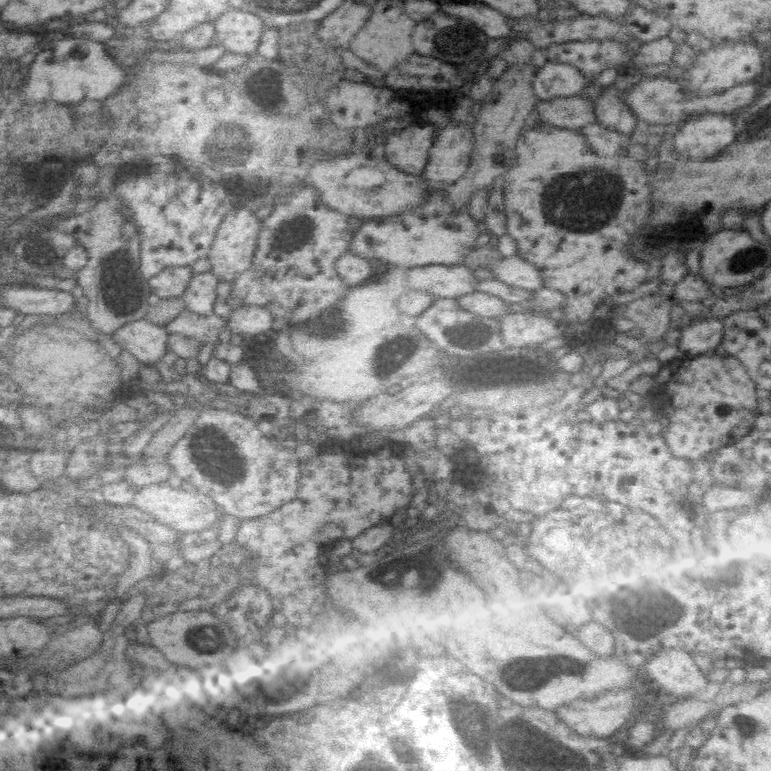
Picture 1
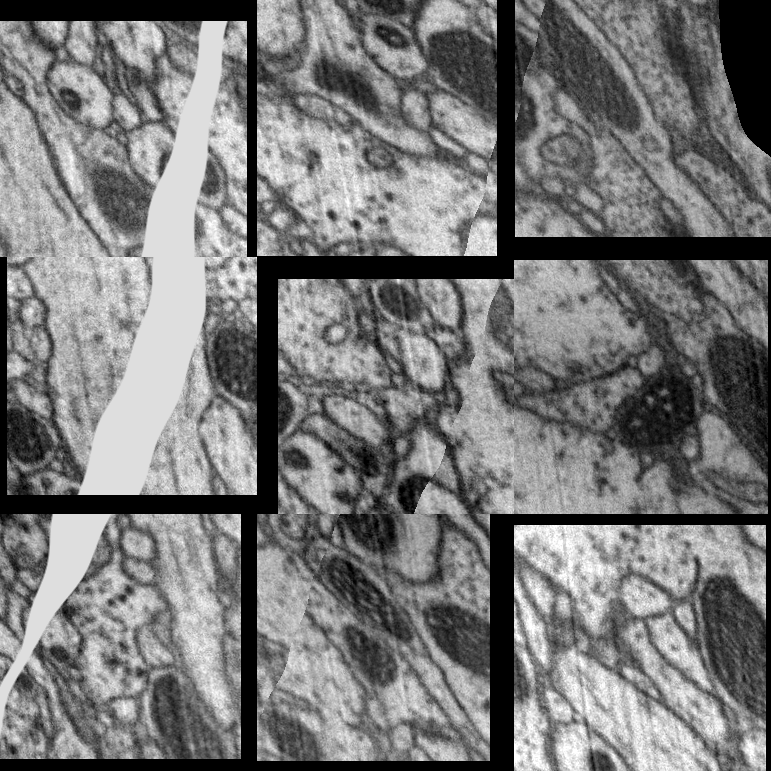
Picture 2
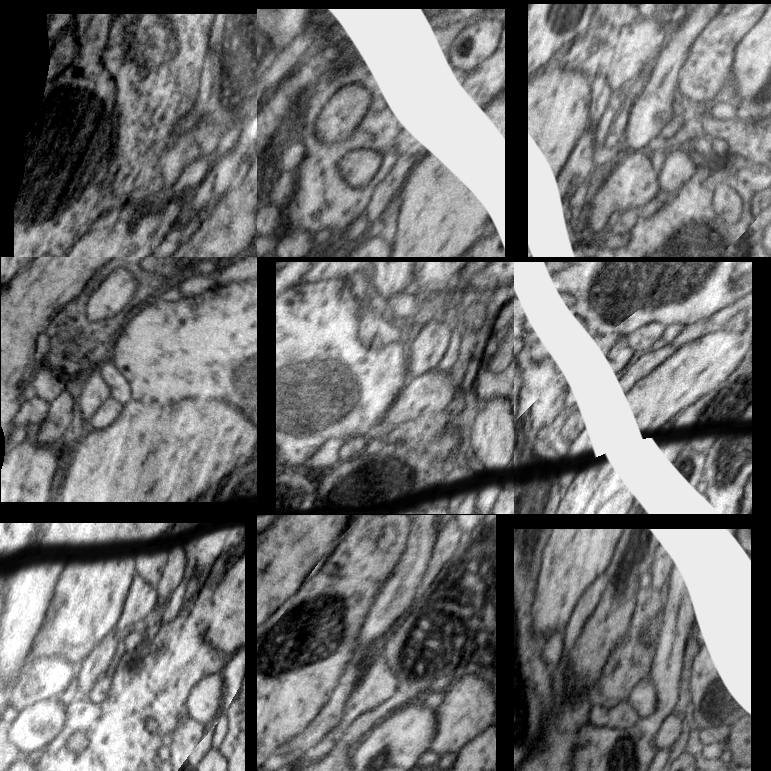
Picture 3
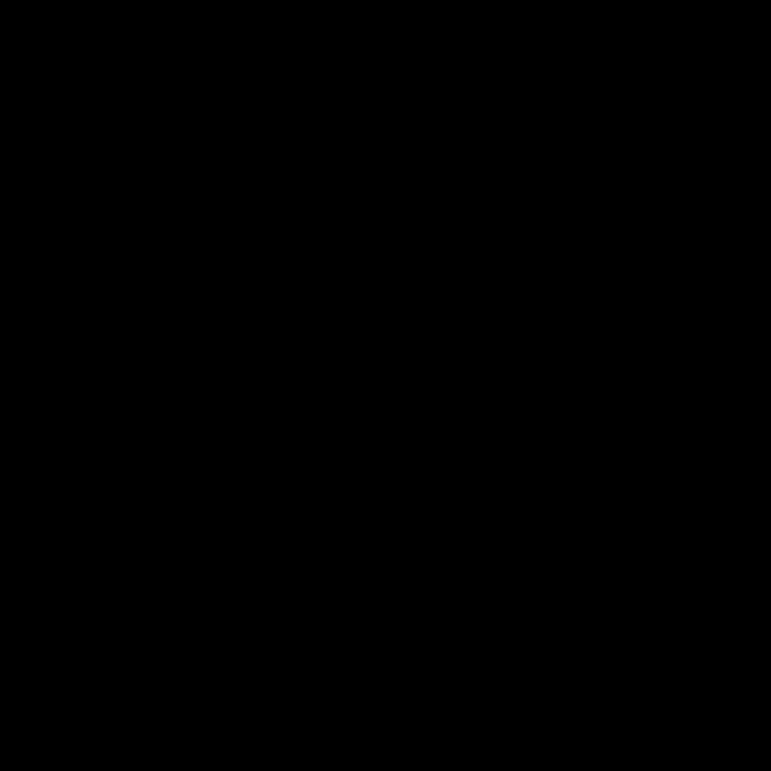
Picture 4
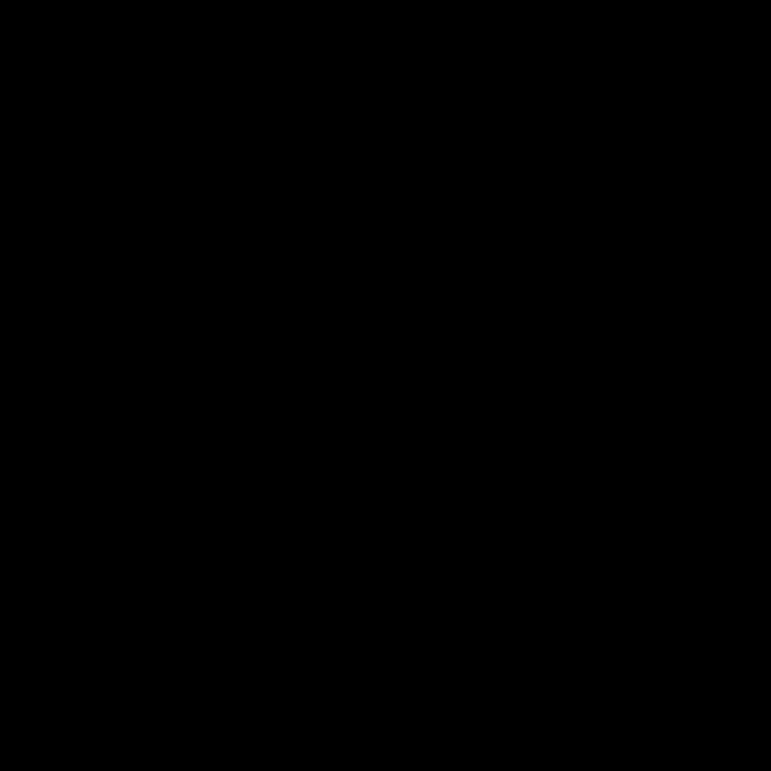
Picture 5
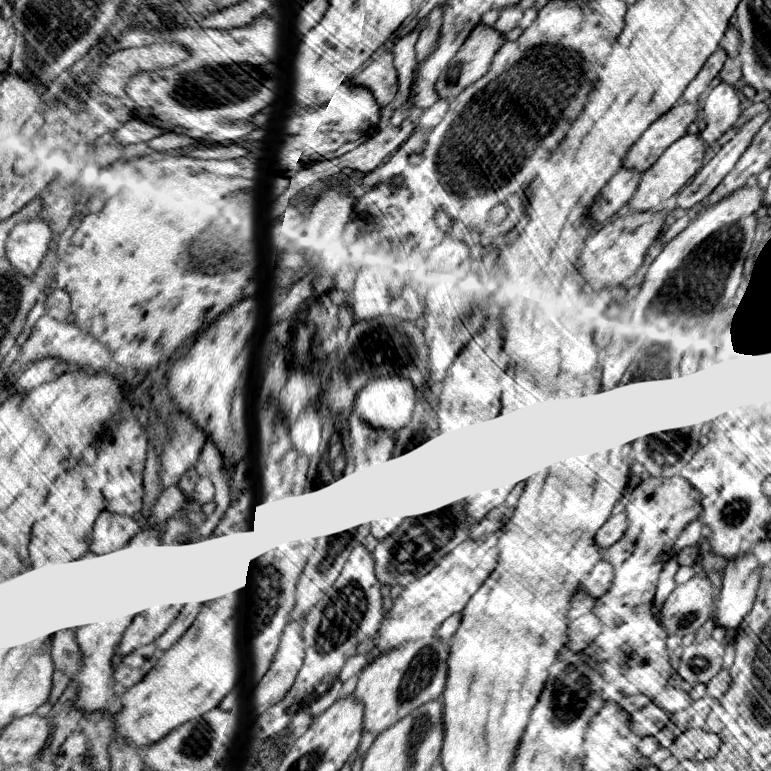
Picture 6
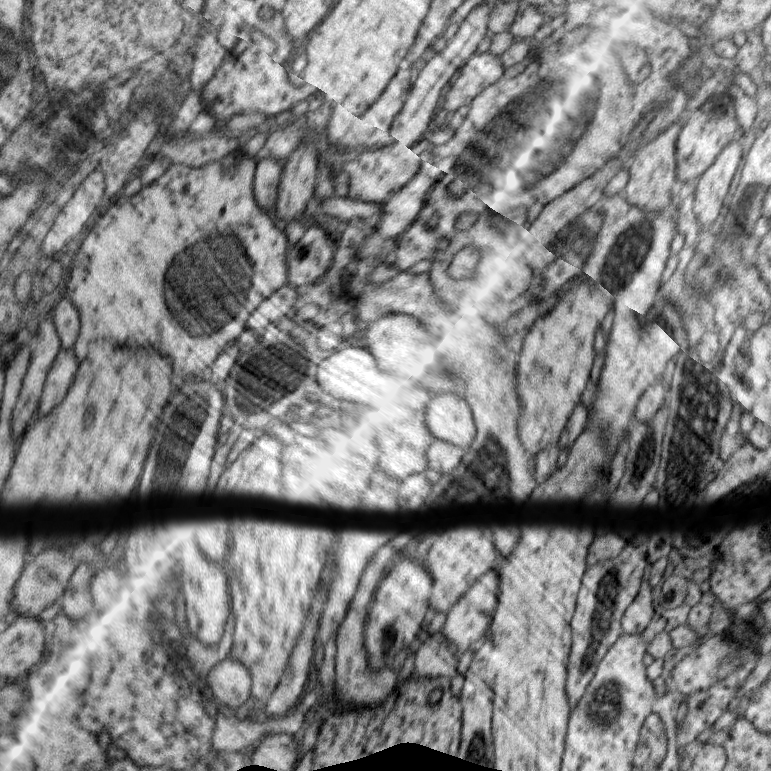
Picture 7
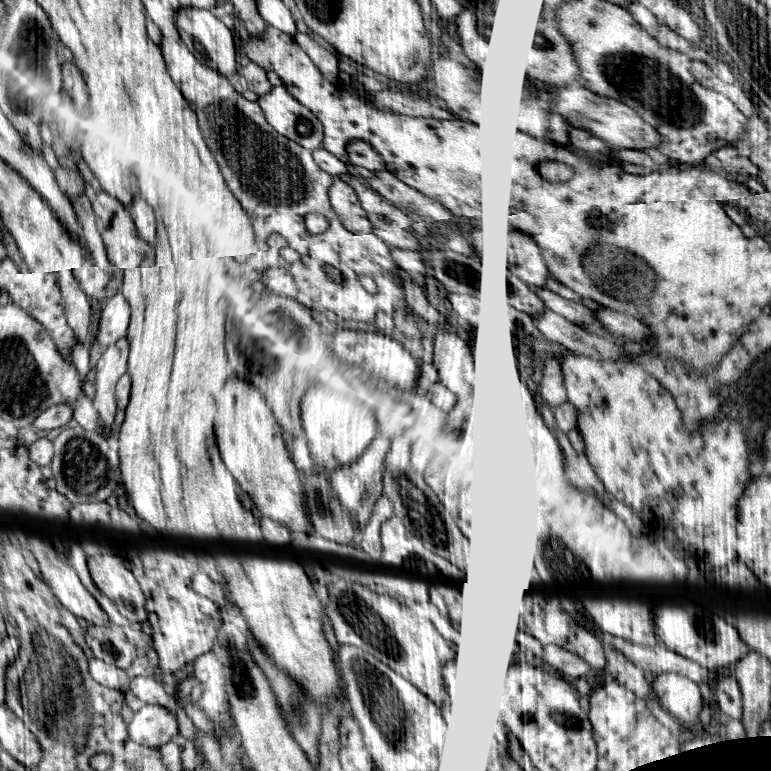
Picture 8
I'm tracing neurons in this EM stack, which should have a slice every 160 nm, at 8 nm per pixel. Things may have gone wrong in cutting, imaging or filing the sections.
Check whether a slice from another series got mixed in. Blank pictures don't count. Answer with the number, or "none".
1

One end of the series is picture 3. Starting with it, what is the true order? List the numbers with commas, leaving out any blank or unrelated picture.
3, 7, 6, 8, 2

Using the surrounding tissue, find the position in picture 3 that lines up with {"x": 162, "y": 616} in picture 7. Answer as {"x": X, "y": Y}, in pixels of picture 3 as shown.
{"x": 141, "y": 746}

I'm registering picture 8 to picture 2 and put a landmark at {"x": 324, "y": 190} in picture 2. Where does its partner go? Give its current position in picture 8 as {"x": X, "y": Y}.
{"x": 459, "y": 191}

